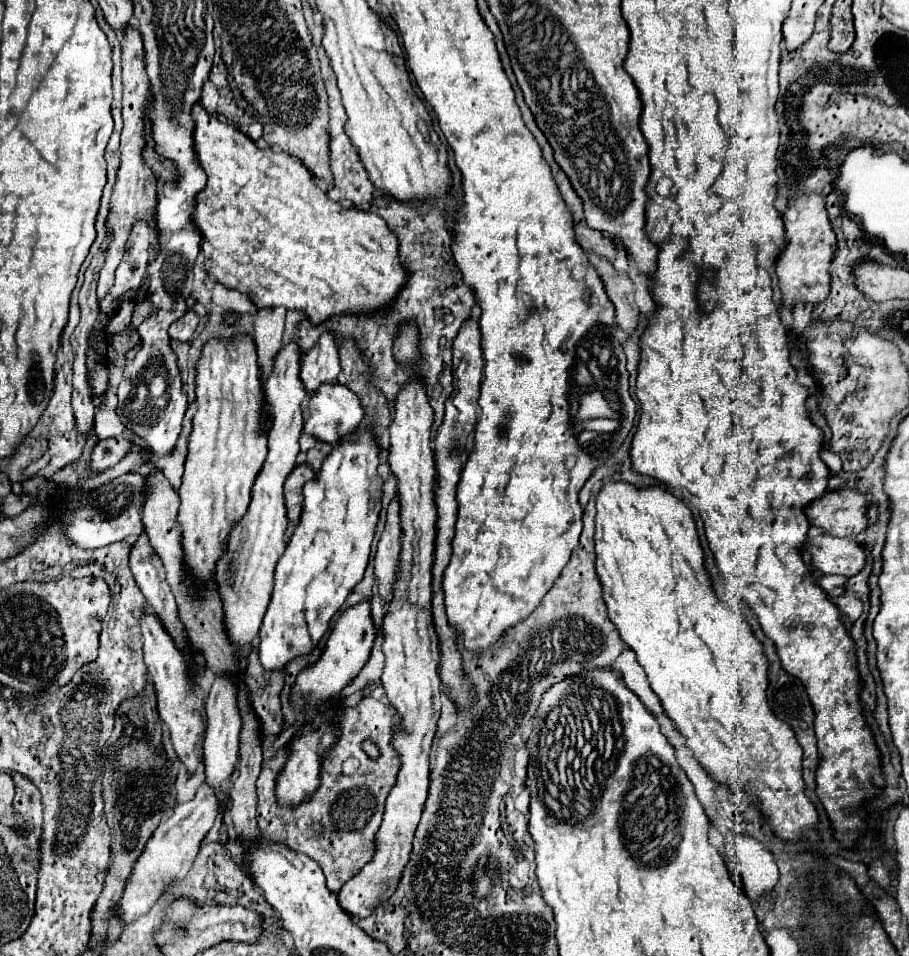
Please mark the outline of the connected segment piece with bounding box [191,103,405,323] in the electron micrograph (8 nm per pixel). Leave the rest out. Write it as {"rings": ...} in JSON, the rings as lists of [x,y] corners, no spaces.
{"rings":[[[197,103],[193,107],[191,117],[195,121],[195,155],[197,155],[203,171],[207,173],[207,185],[197,195],[197,205],[195,205],[195,213],[193,213],[193,223],[197,225],[197,229],[201,229],[201,237],[203,237],[201,251],[205,253],[205,271],[207,273],[211,273],[227,289],[237,289],[241,293],[247,293],[251,297],[251,301],[257,305],[257,309],[283,305],[287,309],[305,311],[313,323],[321,323],[335,313],[361,313],[361,311],[367,313],[373,309],[381,309],[387,305],[387,301],[391,301],[397,295],[397,291],[405,283],[405,271],[397,261],[397,237],[381,217],[377,217],[375,213],[369,213],[369,211],[341,207],[337,201],[329,199],[319,187],[315,187],[315,183],[311,181],[311,173],[299,159],[295,159],[287,153],[273,151],[269,147],[259,149],[251,137],[241,133],[235,125],[219,121],[219,117],[215,113],[207,113],[201,103]]]}

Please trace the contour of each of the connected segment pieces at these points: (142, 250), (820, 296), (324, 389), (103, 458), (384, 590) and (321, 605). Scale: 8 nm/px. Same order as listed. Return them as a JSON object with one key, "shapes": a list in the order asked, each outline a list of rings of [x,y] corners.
{"shapes":[[[[139,221],[133,225],[129,245],[125,251],[125,257],[121,259],[117,271],[115,271],[115,285],[109,291],[109,295],[99,303],[103,315],[113,315],[111,313],[111,303],[125,291],[135,291],[141,287],[141,281],[147,273],[149,265],[149,227]]],[[[801,195],[799,199],[791,199],[783,213],[783,221],[789,245],[781,253],[775,269],[783,293],[783,307],[793,309],[797,303],[819,305],[831,291],[829,267],[837,251],[837,239],[827,219],[825,199],[821,195]]],[[[341,383],[321,385],[309,399],[309,419],[305,433],[325,443],[335,443],[341,435],[351,433],[363,419],[359,397]]],[[[111,437],[111,439],[101,439],[97,443],[97,447],[93,449],[93,457],[91,457],[91,465],[95,471],[103,471],[113,467],[115,463],[119,463],[127,451],[131,447],[129,439],[123,437]]],[[[395,497],[387,507],[387,523],[385,523],[385,531],[381,535],[381,541],[377,545],[377,555],[375,555],[375,577],[379,581],[379,595],[383,603],[393,593],[395,565],[401,551],[401,545],[399,545],[401,537],[403,537],[403,531],[399,525],[399,497]]],[[[369,425],[355,431],[351,437],[341,437],[333,445],[331,453],[325,457],[319,475],[303,487],[305,501],[301,521],[295,533],[291,535],[283,557],[277,563],[271,601],[263,617],[263,625],[259,629],[261,635],[259,659],[267,671],[281,669],[297,655],[309,653],[329,629],[331,617],[345,603],[351,589],[363,579],[383,499],[385,481],[379,477],[377,471],[379,465],[381,465],[381,447],[377,445],[373,427]]]]}

